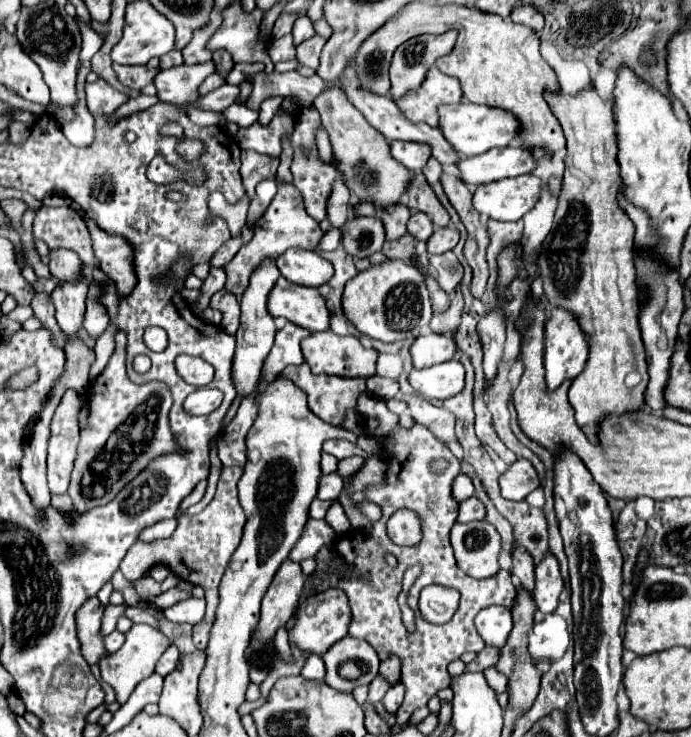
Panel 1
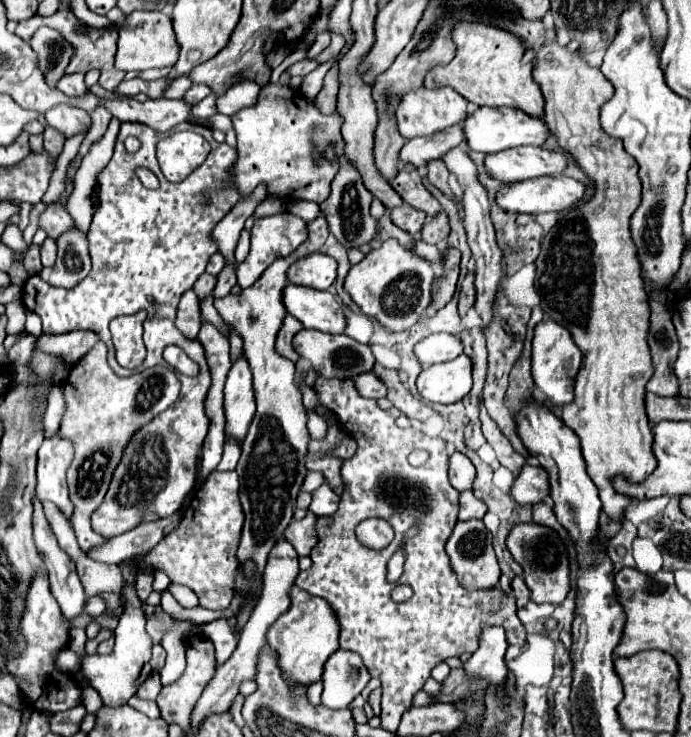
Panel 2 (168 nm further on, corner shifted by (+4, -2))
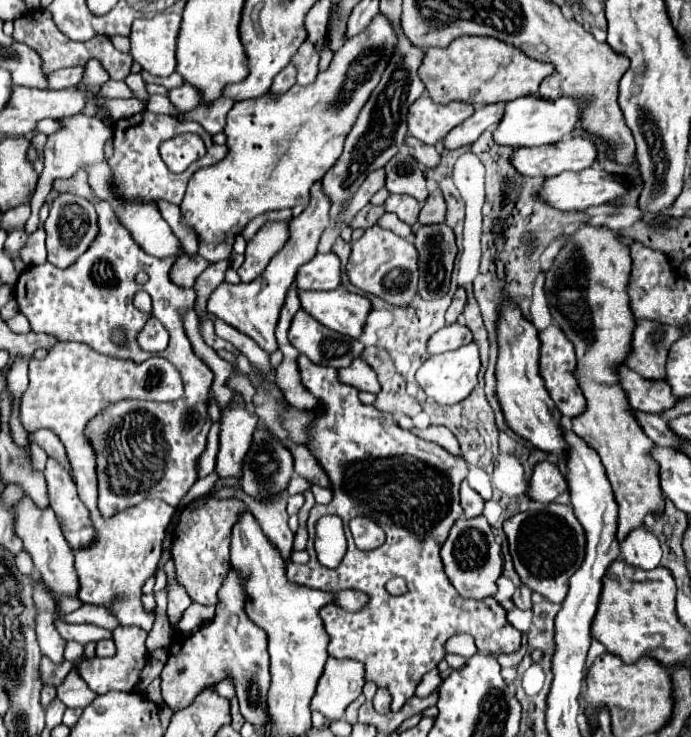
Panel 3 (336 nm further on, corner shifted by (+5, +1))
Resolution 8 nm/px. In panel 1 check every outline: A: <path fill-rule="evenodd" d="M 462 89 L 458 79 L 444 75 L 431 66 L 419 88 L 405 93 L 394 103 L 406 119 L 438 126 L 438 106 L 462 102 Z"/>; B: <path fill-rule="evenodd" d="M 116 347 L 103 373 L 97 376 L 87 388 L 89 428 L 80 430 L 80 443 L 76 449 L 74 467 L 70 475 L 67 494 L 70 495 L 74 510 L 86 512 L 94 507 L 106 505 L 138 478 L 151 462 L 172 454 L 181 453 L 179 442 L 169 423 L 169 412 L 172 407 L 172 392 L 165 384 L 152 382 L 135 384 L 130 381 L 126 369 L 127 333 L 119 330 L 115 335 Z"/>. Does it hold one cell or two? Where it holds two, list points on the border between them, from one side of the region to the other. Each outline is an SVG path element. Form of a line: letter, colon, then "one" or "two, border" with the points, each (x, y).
A: one
B: one

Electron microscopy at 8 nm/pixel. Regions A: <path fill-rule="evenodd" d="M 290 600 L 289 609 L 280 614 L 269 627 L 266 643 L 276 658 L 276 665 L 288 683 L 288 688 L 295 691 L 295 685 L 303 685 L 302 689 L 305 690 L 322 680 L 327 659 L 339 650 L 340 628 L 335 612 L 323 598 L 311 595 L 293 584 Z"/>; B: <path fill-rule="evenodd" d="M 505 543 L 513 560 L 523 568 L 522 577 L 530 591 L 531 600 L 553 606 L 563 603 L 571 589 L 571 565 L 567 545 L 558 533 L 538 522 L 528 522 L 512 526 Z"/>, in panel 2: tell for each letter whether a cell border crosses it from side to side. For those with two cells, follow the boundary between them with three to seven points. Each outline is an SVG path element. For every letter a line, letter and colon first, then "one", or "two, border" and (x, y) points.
A: one
B: one

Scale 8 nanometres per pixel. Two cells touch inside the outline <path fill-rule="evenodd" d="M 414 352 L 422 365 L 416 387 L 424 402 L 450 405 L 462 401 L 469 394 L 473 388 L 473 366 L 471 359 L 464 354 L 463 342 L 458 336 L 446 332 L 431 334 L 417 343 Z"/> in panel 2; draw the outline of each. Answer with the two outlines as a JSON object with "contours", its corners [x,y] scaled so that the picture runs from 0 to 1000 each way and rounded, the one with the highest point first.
{"contours":[[[[634,450],[624,453],[603,465],[601,482],[611,497],[653,490],[671,480],[670,464],[653,452]]],[[[669,480],[653,490],[611,497],[602,525],[614,545],[625,548],[663,547],[685,526],[683,491]]]]}

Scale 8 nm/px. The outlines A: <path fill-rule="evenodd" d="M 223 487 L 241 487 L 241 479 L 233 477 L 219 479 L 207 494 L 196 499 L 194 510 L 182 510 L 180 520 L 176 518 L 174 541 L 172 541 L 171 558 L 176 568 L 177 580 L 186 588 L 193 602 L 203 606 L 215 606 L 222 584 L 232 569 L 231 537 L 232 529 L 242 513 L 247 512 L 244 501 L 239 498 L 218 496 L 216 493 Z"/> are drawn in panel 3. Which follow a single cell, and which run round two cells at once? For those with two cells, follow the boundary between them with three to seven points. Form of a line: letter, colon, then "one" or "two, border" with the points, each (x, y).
A: one

